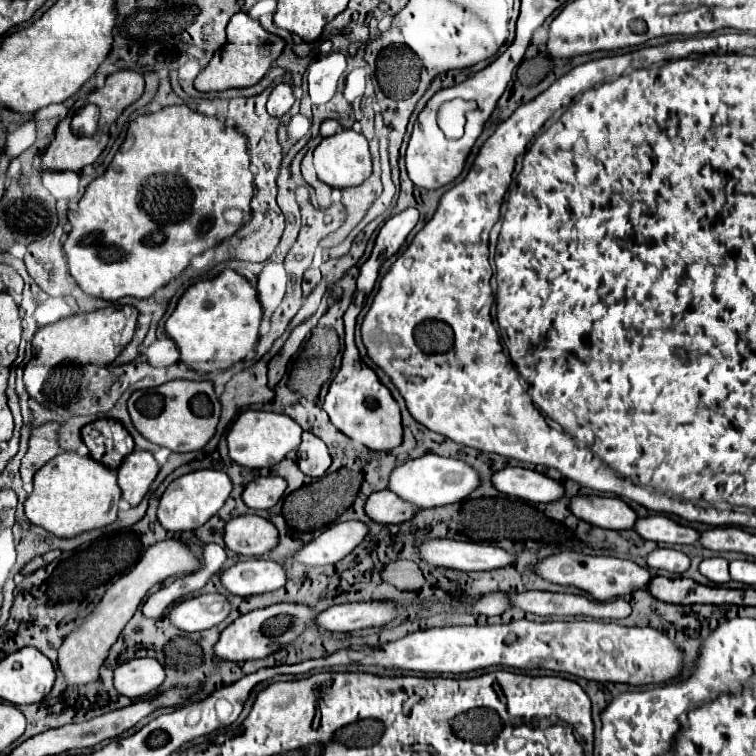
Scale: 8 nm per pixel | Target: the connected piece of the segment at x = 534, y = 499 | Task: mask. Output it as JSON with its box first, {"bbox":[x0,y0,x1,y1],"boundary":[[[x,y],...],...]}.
{"bbox":[490,467,564,503],"boundary":[[[504,467],[492,473],[490,481],[500,493],[530,503],[550,503],[564,495],[562,483],[524,467]]]}

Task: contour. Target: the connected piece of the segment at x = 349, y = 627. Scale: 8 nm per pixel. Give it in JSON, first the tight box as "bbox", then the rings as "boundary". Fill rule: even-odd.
{"bbox":[316,603,394,633],"boundary":[[[350,603],[322,611],[316,617],[316,625],[330,633],[350,633],[364,627],[382,627],[394,617],[394,603]]]}

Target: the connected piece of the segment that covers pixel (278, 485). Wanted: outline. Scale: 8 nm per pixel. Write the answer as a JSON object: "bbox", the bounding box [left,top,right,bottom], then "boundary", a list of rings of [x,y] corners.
{"bbox":[242,475,286,509],"boundary":[[[276,475],[258,477],[246,485],[242,499],[250,509],[270,509],[274,507],[286,491],[286,481]]]}

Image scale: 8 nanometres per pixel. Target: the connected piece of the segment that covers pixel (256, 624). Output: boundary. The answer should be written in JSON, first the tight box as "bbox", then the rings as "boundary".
{"bbox":[214,603,314,661],"boundary":[[[278,603],[260,611],[246,613],[222,631],[218,643],[214,645],[214,657],[222,661],[248,661],[268,657],[282,645],[292,643],[310,623],[314,623],[314,615],[310,613],[310,609],[306,609],[306,605]]]}

